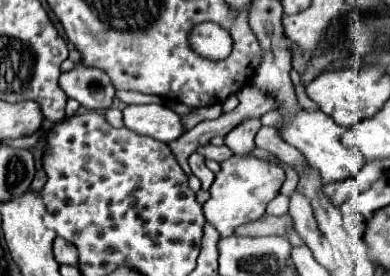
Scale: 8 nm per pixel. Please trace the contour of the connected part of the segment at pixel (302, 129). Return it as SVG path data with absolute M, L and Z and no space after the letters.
M302 108L300 116L296 116L296 120L292 120L292 124L288 124L288 128L284 128L282 138L288 144L292 144L294 148L298 148L306 156L306 160L316 170L320 170L324 184L330 184L330 182L338 182L348 176L354 176L364 166L364 158L360 158L358 152L352 152L352 148L344 148L344 144L340 142L340 136L346 130L348 128L344 128L344 126L336 126L334 120L330 116L326 116L324 112Z

